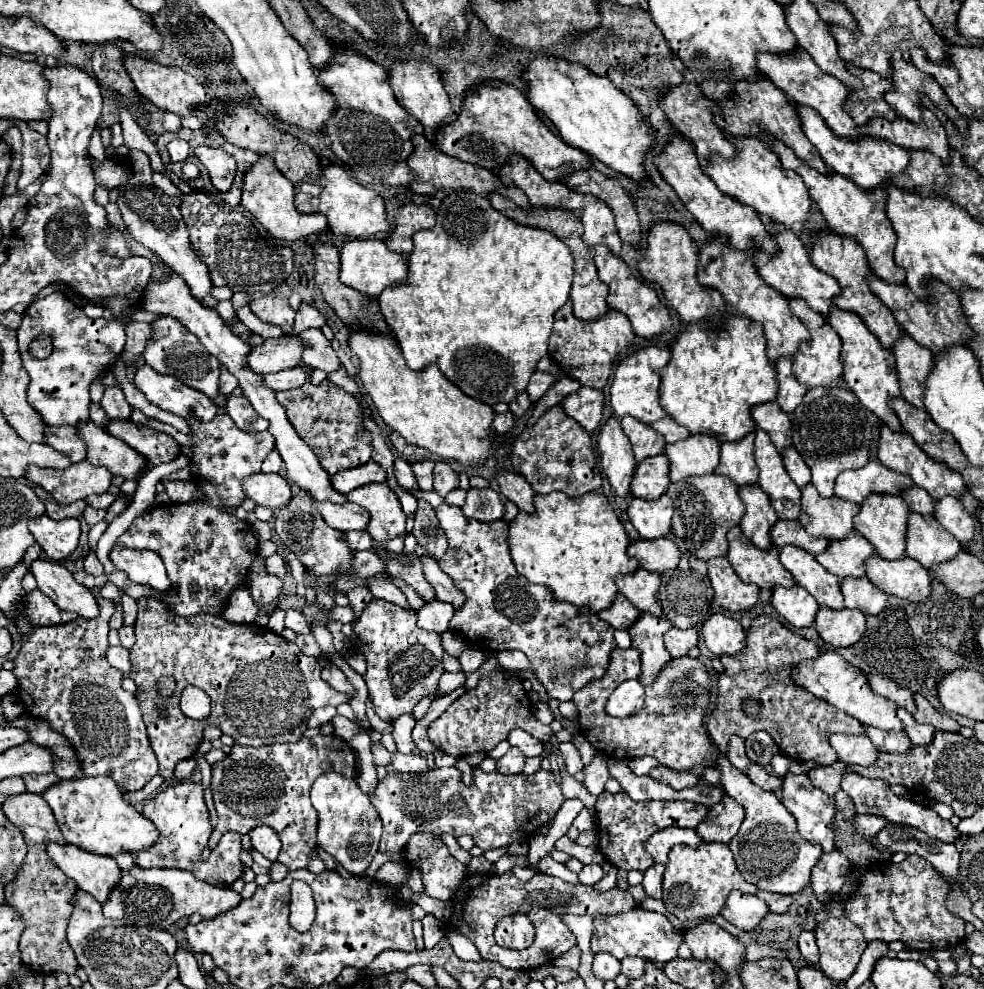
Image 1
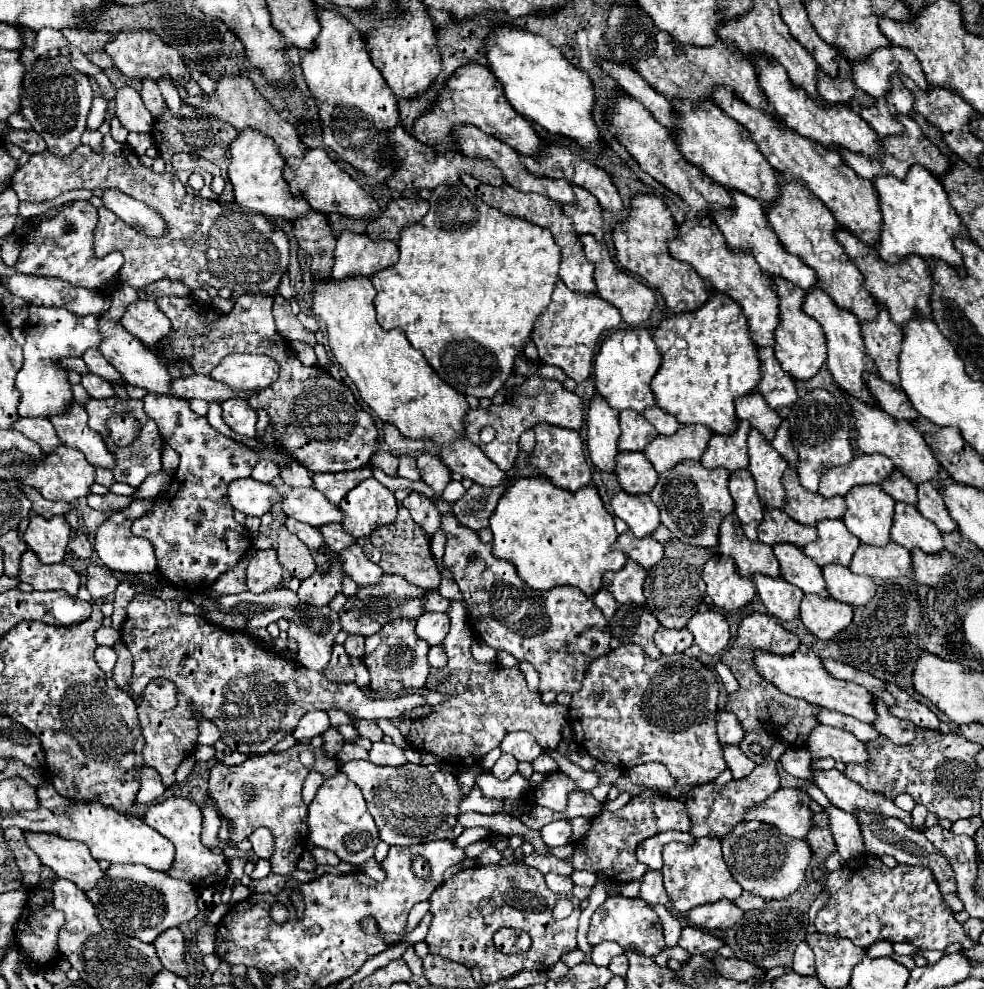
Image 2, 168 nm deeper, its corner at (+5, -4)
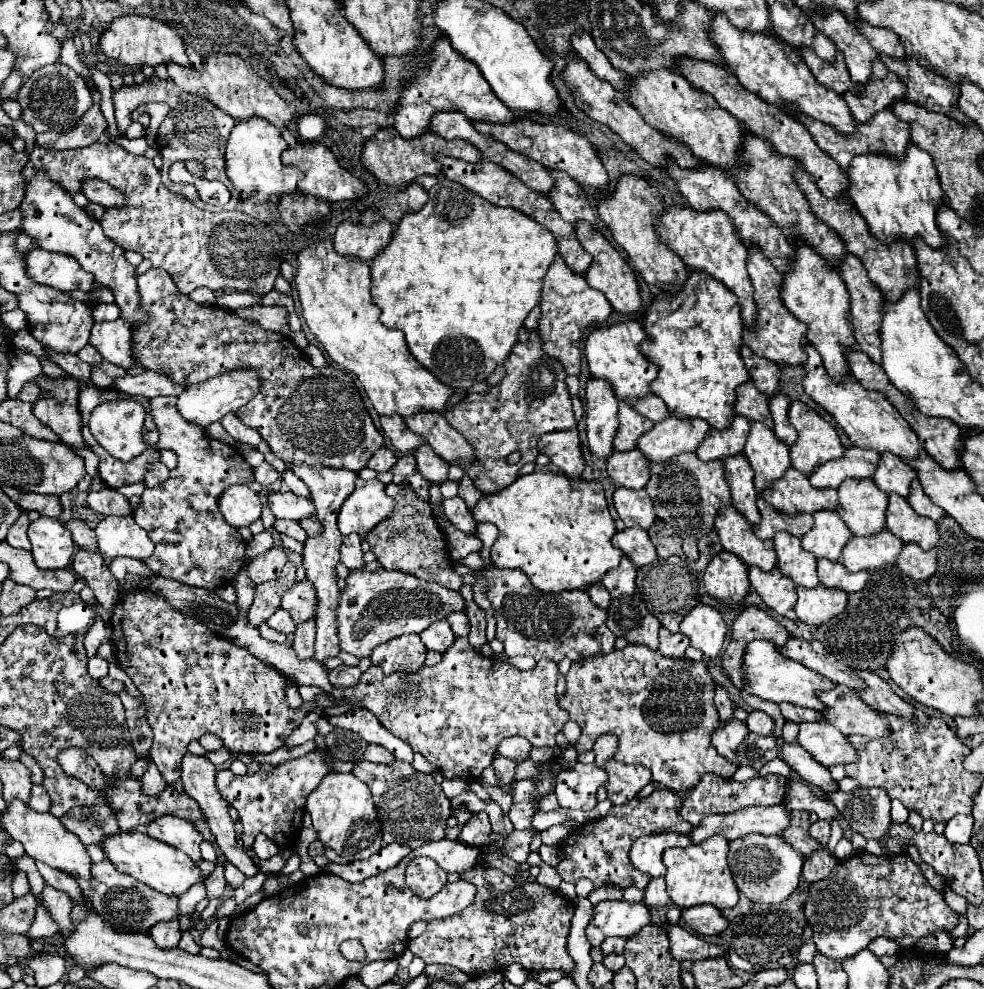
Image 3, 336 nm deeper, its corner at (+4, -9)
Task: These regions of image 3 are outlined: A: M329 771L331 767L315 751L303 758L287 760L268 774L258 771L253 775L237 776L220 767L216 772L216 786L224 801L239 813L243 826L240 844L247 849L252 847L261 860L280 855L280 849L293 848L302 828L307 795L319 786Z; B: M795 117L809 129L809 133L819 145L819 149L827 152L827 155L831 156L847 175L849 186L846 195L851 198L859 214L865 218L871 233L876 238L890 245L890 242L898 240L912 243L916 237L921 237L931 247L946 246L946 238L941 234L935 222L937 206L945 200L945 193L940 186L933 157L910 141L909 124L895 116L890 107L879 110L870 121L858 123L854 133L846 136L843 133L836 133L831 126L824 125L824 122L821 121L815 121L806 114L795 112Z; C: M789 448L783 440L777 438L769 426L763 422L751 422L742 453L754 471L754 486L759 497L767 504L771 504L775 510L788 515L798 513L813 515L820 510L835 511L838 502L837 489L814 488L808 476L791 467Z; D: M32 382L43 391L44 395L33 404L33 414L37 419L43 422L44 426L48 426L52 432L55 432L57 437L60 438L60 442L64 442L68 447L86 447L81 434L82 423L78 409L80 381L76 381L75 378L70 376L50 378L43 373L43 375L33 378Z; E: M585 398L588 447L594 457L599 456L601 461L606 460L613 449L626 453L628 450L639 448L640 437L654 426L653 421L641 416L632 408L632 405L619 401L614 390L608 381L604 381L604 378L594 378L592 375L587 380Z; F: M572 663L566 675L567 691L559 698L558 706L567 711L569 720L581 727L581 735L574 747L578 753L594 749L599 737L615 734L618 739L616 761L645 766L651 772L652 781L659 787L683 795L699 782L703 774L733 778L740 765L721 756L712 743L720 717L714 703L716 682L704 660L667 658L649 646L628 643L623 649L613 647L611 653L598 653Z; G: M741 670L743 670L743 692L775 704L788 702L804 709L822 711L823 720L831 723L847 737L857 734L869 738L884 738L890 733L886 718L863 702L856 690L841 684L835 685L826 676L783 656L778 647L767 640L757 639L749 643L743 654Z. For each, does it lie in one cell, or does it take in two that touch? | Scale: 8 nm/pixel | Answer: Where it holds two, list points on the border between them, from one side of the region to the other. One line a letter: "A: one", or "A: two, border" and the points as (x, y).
A: two, border (252, 846), (252, 841), (261, 832), (270, 837), (280, 848)
B: two, border (909, 140), (901, 158), (887, 153), (866, 152), (856, 155), (850, 161), (846, 171)
C: two, border (790, 467), (775, 481), (759, 496)
D: one
E: two, border (619, 401), (617, 405), (618, 428), (612, 437), (612, 446), (614, 448)
F: one
G: two, border (836, 685), (832, 689), (822, 690), (817, 694), (818, 699), (825, 706), (821, 710)

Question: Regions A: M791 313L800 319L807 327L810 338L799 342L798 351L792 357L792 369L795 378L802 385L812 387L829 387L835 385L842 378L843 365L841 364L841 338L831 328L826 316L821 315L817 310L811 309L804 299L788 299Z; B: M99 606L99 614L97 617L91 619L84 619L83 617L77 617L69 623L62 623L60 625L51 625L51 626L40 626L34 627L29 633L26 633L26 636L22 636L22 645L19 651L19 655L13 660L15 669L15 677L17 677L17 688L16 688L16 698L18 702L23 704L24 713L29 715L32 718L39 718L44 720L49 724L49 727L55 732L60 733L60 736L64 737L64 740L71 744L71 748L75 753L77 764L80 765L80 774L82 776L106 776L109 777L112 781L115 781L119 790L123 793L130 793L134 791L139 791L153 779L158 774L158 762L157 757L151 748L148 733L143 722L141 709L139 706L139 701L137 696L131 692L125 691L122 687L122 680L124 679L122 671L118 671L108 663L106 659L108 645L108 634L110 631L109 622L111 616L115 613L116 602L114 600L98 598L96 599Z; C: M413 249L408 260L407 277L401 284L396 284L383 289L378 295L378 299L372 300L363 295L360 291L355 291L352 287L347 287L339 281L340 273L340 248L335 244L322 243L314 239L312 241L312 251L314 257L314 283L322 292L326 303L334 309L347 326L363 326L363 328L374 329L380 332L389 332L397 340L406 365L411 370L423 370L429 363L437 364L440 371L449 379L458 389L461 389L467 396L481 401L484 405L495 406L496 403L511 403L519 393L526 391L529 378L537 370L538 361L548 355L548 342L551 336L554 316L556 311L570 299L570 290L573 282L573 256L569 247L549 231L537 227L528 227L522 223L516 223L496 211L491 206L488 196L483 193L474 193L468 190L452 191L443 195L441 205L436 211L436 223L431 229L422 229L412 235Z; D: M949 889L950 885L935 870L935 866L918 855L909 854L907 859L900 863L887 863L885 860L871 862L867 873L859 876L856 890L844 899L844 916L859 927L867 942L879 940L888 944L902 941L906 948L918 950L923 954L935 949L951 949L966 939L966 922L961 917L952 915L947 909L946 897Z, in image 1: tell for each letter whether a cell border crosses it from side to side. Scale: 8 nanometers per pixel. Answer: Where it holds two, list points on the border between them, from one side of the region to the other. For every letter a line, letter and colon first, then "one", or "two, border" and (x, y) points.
A: one
B: one
C: two, border (376, 300), (375, 303), (389, 331)
D: one

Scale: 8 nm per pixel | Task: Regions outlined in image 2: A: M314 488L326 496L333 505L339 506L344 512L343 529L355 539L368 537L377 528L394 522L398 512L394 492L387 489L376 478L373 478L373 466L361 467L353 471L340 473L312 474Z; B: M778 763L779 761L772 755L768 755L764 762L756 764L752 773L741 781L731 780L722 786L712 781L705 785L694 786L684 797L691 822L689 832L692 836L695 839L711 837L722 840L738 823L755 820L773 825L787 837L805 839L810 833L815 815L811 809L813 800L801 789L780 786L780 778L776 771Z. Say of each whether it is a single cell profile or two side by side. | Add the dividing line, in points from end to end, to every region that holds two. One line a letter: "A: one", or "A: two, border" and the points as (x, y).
A: two, border (372, 478), (366, 478), (357, 484), (338, 503), (339, 505)
B: two, border (780, 787), (755, 805), (745, 815), (745, 819)

